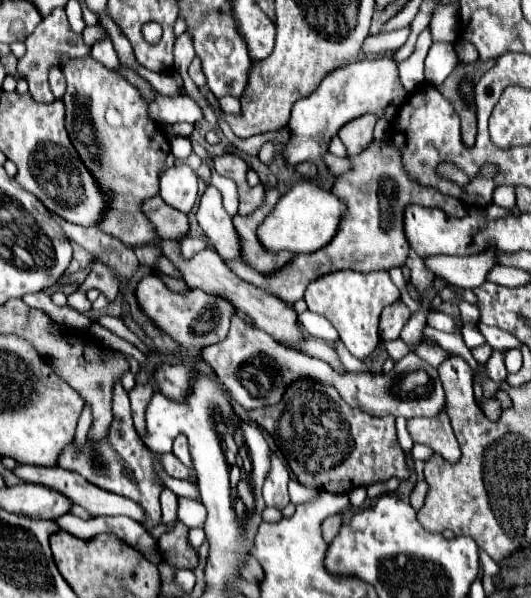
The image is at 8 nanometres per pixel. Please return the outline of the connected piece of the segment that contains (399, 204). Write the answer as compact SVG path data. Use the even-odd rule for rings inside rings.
M373 141L363 149L359 155L349 155L351 169L341 173L333 185L333 193L347 201L347 221L339 227L335 241L331 245L315 251L295 255L285 267L273 273L259 273L247 267L241 261L229 261L227 266L245 281L257 285L265 293L279 297L281 301L293 305L299 301L307 289L307 285L319 279L325 273L341 271L341 269L355 269L355 271L379 271L401 267L407 259L407 237L403 231L403 213L409 205L423 205L423 207L437 207L443 209L451 217L463 217L467 213L465 205L459 199L441 195L433 187L423 187L413 181L401 161L401 151L395 143L389 141ZM381 187L383 187L383 227L381 227Z

